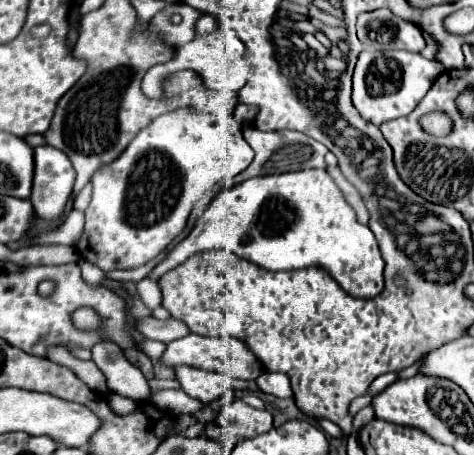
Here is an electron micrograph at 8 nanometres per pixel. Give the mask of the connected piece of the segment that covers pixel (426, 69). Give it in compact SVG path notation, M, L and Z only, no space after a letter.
M362 51L352 77L354 107L360 111L360 115L366 121L372 121L374 125L382 125L384 121L404 117L412 113L416 103L422 99L422 93L430 89L430 83L434 83L432 79L436 79L440 71L442 71L442 65L438 61L428 61L418 53L412 55L412 53L400 53L400 51Z

